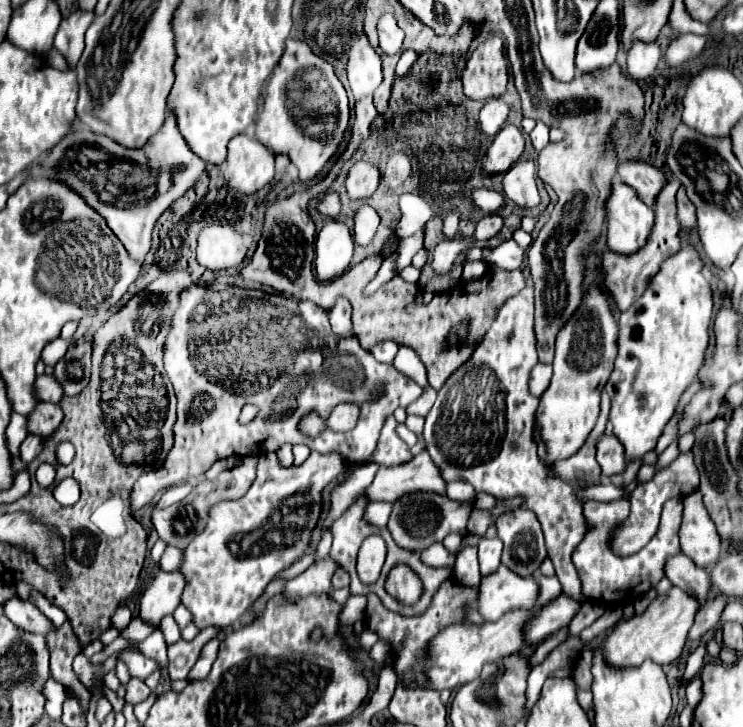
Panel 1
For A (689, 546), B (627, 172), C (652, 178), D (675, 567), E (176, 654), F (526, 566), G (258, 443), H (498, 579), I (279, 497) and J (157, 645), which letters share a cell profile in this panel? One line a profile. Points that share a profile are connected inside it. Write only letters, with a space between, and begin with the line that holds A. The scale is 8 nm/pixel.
A
B C
D
E
F
G
H
I
J

